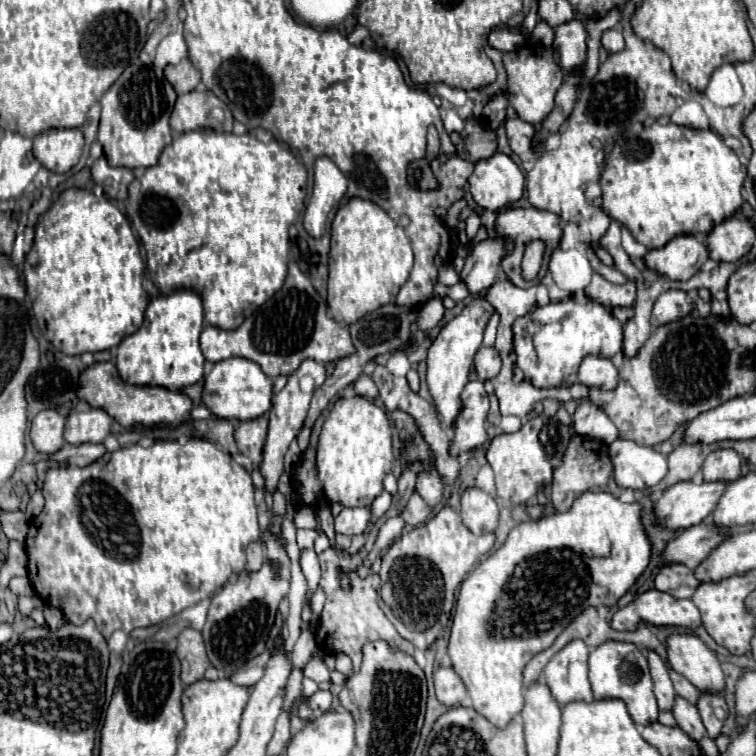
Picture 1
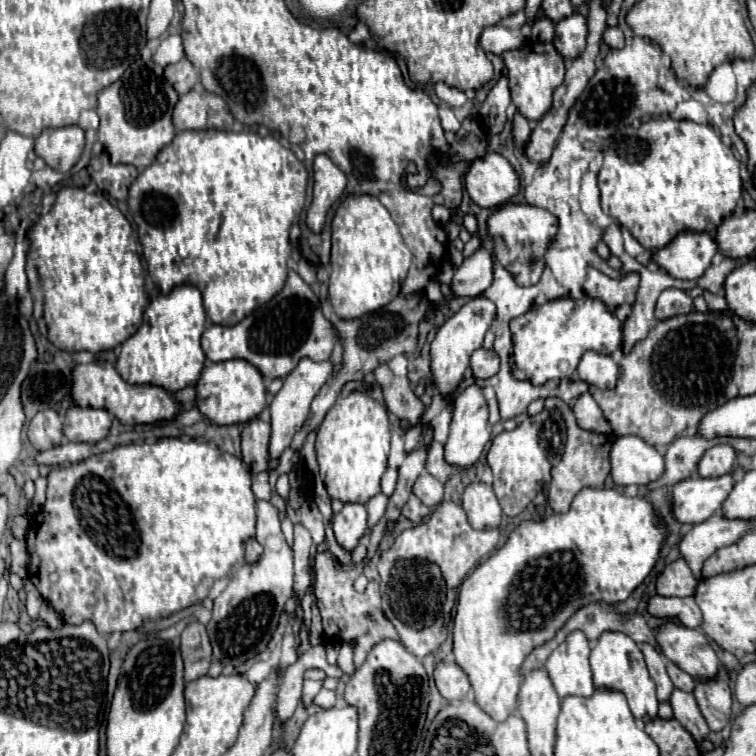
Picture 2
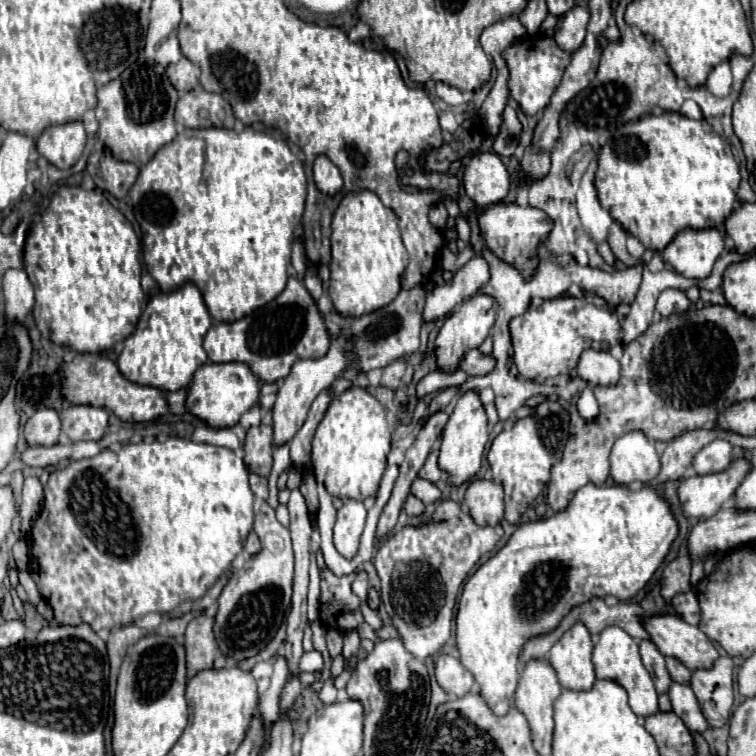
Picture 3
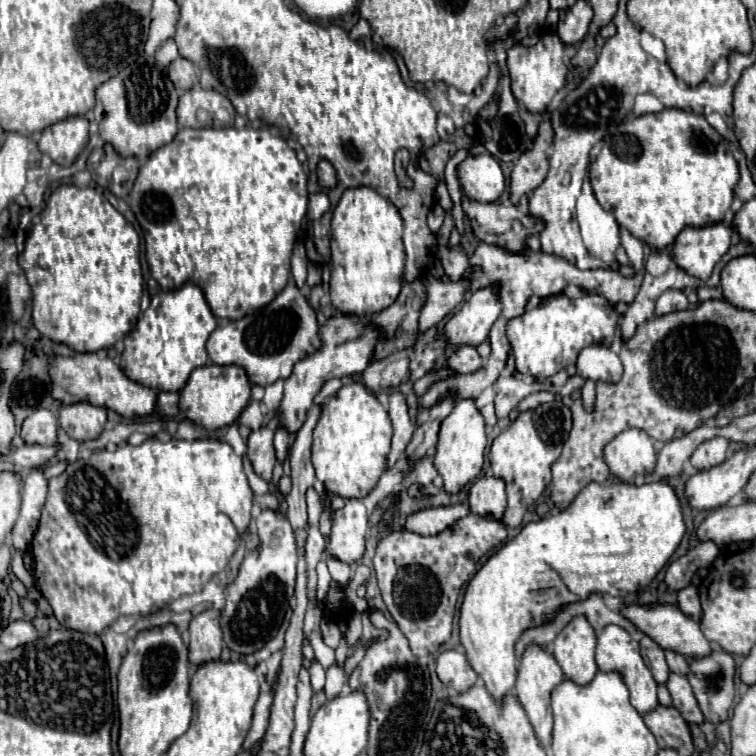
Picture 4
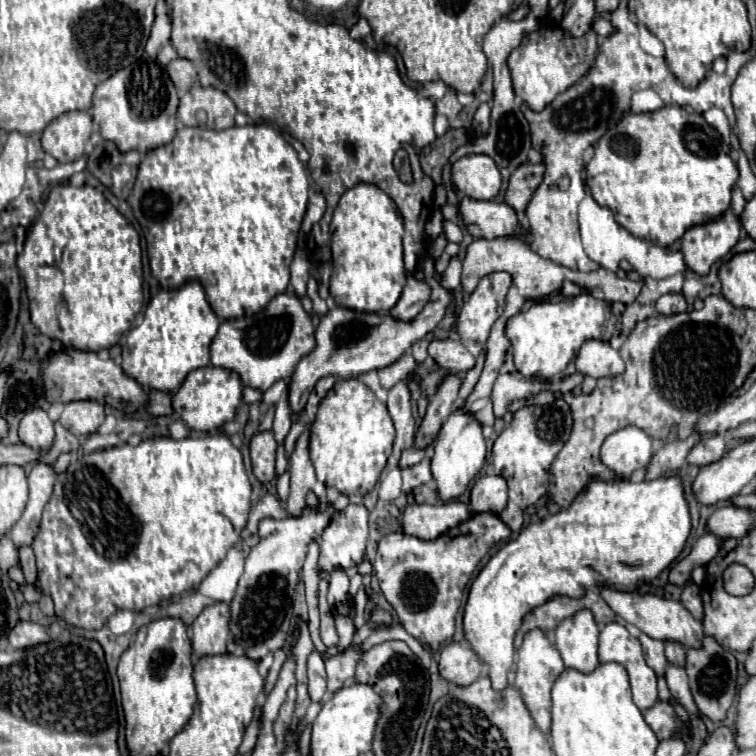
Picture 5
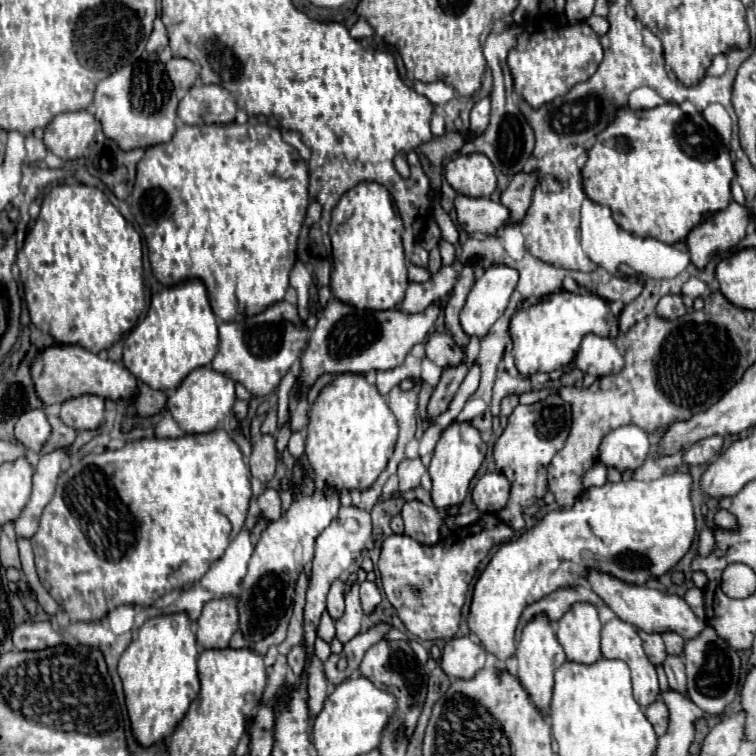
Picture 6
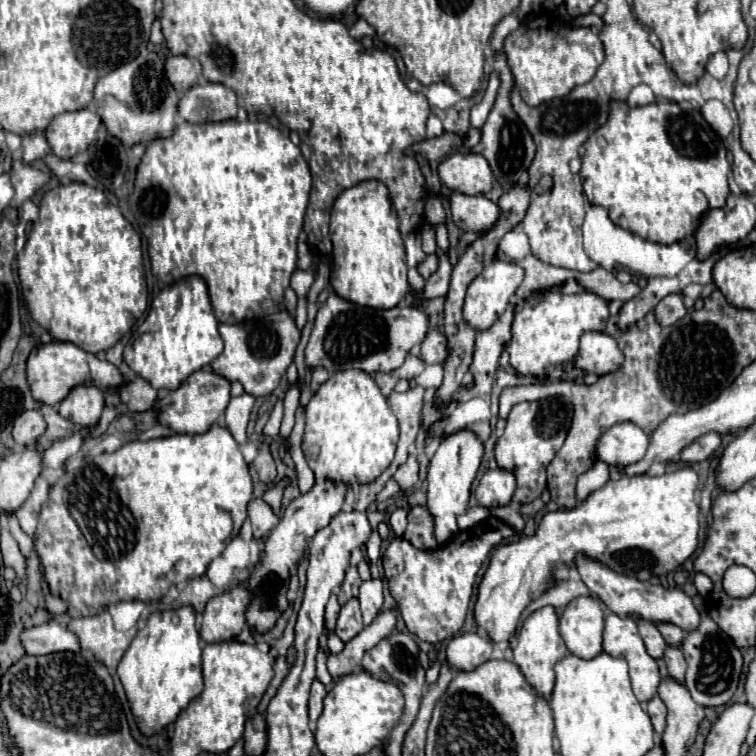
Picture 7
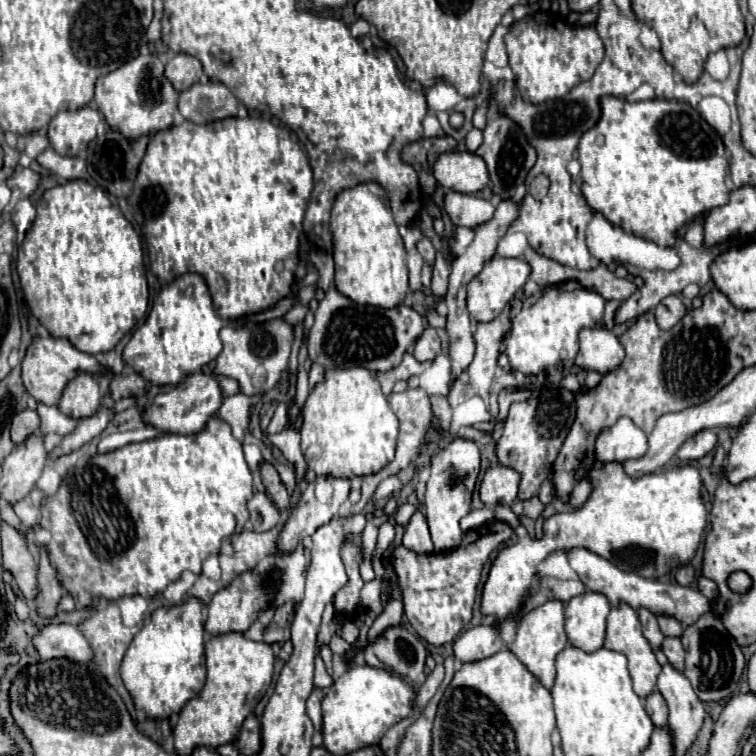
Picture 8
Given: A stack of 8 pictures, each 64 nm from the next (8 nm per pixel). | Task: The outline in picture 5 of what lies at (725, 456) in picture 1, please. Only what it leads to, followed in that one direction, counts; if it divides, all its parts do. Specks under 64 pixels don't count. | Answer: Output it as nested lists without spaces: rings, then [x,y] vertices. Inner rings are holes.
[[[712,434],[712,436],[704,436],[688,454],[688,462],[692,466],[708,466],[716,460],[720,460],[720,456],[724,456],[726,452],[726,442],[722,436],[718,434]]]

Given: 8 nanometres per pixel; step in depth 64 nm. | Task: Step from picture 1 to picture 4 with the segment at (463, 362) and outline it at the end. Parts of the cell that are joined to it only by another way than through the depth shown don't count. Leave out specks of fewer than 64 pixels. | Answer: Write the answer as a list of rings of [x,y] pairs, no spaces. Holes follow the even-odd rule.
[[[482,288],[476,290],[460,308],[458,314],[454,314],[446,326],[444,326],[444,336],[446,336],[446,348],[456,350],[458,344],[466,346],[478,346],[488,338],[488,332],[496,318],[500,316],[502,304],[498,300],[498,290],[496,288]]]

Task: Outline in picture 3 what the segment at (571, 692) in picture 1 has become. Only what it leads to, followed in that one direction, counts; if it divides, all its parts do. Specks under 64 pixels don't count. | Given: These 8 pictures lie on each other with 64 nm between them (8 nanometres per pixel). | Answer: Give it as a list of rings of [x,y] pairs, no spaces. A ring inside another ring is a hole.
[[[584,624],[572,626],[548,654],[562,690],[586,692],[596,682],[592,666],[592,636]]]

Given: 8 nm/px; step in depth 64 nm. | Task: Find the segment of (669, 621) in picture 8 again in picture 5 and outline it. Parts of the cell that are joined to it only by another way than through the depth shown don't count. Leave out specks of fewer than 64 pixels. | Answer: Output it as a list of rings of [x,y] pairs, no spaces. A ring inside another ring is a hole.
[[[666,642],[666,658],[670,664],[680,664],[680,668],[684,668],[686,650],[676,642]]]

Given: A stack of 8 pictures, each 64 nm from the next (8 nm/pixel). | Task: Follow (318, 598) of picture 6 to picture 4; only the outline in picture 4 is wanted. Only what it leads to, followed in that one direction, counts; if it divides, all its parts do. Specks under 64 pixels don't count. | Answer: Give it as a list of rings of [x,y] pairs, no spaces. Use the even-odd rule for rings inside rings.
[[[346,500],[342,510],[334,514],[328,552],[346,564],[354,564],[364,556],[368,534],[368,510],[362,500]]]

